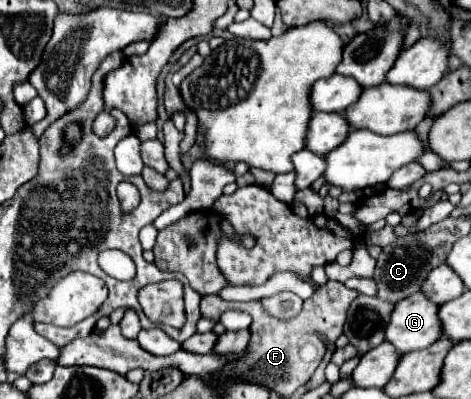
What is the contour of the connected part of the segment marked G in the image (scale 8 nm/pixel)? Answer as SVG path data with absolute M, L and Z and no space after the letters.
M412 294L398 302L386 324L384 340L390 342L398 354L424 350L434 344L442 330L438 330L438 306L424 294Z

